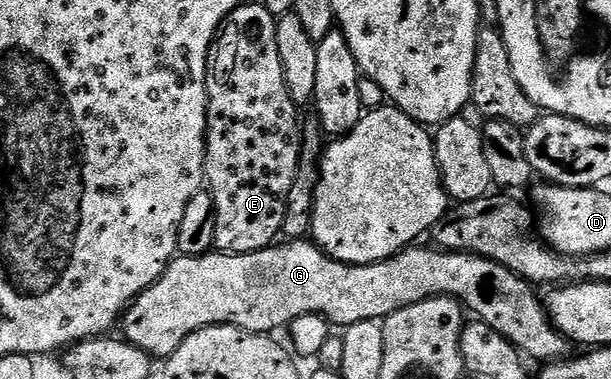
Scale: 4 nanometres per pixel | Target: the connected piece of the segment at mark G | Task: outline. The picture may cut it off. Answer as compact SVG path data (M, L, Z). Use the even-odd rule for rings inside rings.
M285 240L280 244L271 245L265 250L247 252L246 254L210 252L208 254L200 254L199 256L177 256L170 262L168 268L163 272L163 276L159 276L159 280L155 284L151 284L151 288L147 288L129 305L129 309L123 315L123 327L125 326L123 337L132 346L137 346L141 350L147 351L154 359L164 360L171 357L177 351L179 344L183 344L183 340L187 340L187 336L191 336L196 330L202 330L208 326L234 326L252 334L269 336L274 333L272 330L284 331L295 320L299 320L299 316L318 314L319 316L323 316L334 327L344 328L351 324L359 324L359 320L384 320L390 318L399 308L407 308L419 300L448 296L460 300L463 303L464 309L470 315L476 316L480 321L491 324L491 328L495 328L495 332L503 332L503 336L507 336L507 340L511 340L512 343L516 344L518 350L530 359L533 357L537 360L543 360L542 362L554 362L564 359L570 353L570 351L568 352L571 349L569 340L564 335L558 333L557 327L548 319L546 305L542 302L542 299L540 302L534 292L536 289L532 286L532 283L519 277L517 273L511 272L503 264L492 262L489 258L480 258L477 254L460 254L454 250L442 250L440 248L428 250L427 247L421 245L425 244L417 244L412 248L406 248L400 254L382 262L376 262L370 266L349 266L345 262L337 262L333 258L328 258L321 251L320 246L309 240Z

